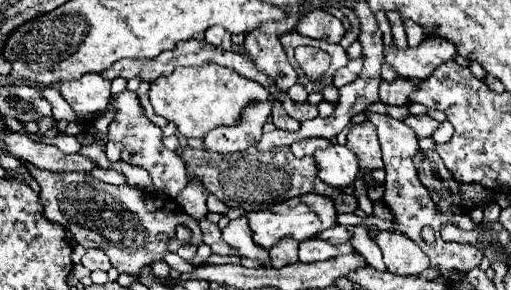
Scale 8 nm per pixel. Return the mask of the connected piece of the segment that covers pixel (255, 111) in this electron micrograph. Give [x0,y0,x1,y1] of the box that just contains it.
[203,101,271,155]

